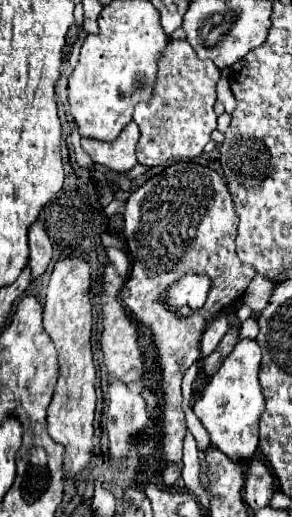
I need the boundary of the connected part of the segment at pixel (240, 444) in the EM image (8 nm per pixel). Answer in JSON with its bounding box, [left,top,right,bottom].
[193,339,265,459]

